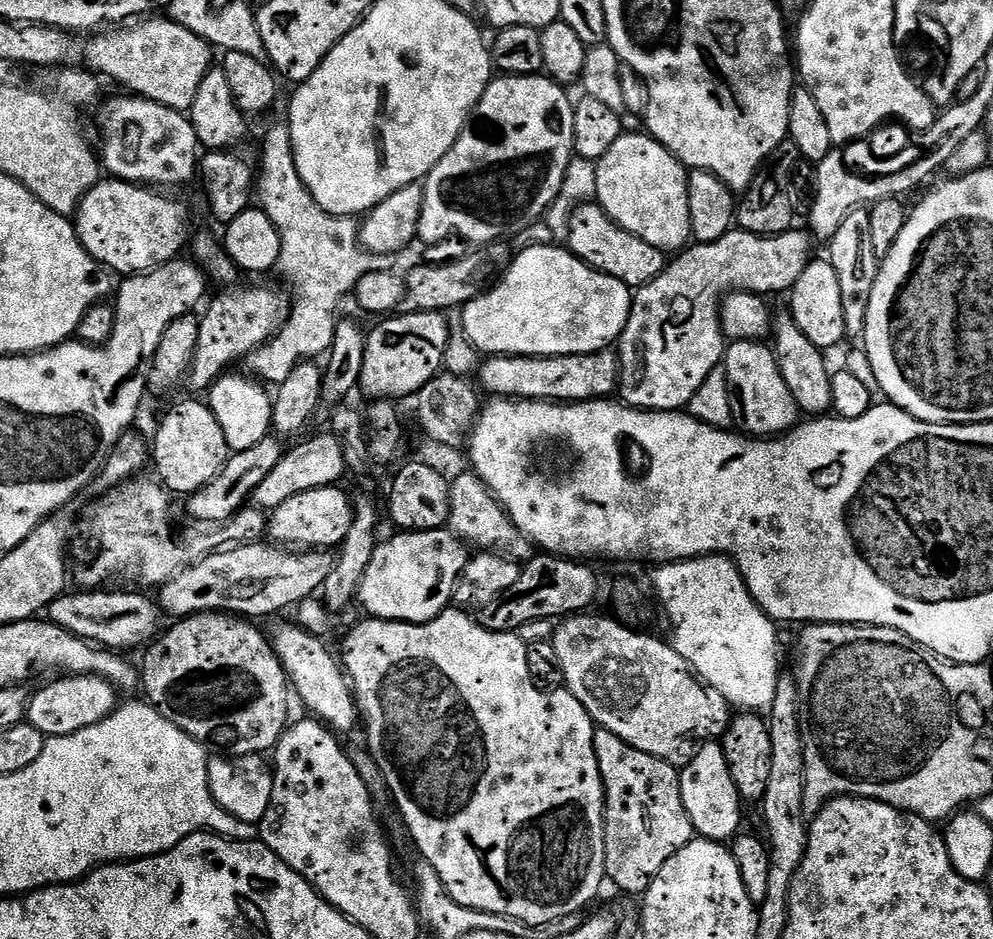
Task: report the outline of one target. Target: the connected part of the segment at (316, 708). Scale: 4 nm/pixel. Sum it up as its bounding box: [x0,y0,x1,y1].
[266,624,360,734]

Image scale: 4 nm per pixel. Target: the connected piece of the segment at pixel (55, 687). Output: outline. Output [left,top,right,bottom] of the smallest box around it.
[26,674,118,738]

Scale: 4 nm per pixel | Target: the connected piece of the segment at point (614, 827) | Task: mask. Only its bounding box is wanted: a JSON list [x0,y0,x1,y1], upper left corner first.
[594,727,694,897]

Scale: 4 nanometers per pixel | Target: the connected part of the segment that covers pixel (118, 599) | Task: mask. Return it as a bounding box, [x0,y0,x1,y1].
[46,590,162,650]

